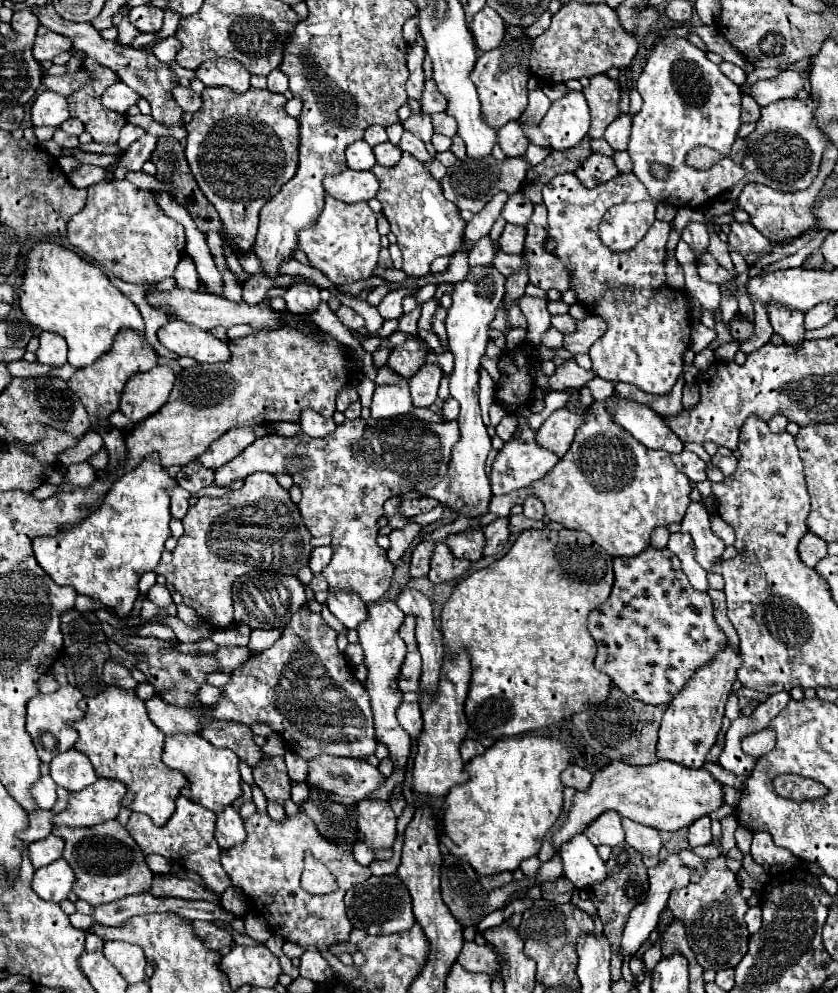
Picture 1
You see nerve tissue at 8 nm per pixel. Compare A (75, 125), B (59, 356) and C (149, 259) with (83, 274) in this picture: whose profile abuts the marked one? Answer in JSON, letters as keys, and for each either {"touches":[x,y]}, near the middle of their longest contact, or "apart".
{"A":"apart","B":{"touches":[62,337]},"C":{"touches":[93,262]}}

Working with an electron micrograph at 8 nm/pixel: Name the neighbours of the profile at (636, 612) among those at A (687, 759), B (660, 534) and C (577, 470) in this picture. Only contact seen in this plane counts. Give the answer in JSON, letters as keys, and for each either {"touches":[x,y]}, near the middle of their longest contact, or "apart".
{"A":{"touches":[695,671]},"B":{"touches":[657,547]},"C":{"touches":[633,555]}}

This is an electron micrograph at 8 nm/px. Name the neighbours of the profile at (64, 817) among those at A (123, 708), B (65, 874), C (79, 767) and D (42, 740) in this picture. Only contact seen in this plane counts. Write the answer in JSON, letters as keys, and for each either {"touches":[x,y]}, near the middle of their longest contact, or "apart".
{"A":{"touches":[118,781]},"B":"apart","C":{"touches":[85,787]},"D":"apart"}

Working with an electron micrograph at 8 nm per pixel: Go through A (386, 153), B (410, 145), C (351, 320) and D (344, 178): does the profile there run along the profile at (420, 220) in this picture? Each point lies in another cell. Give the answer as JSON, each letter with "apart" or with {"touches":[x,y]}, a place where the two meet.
{"A":{"touches":[391,165]},"B":{"touches":[414,157]},"C":"apart","D":{"touches":[378,181]}}

